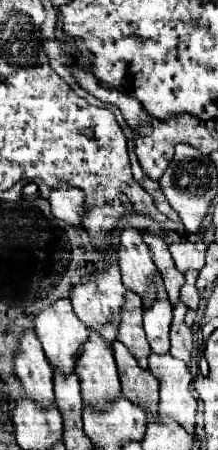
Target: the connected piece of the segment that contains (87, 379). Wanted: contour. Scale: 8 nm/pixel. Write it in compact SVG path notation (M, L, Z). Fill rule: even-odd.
M95 330L89 332L83 344L83 352L75 362L75 372L81 380L83 404L105 404L105 400L113 400L113 396L121 392L113 350Z

